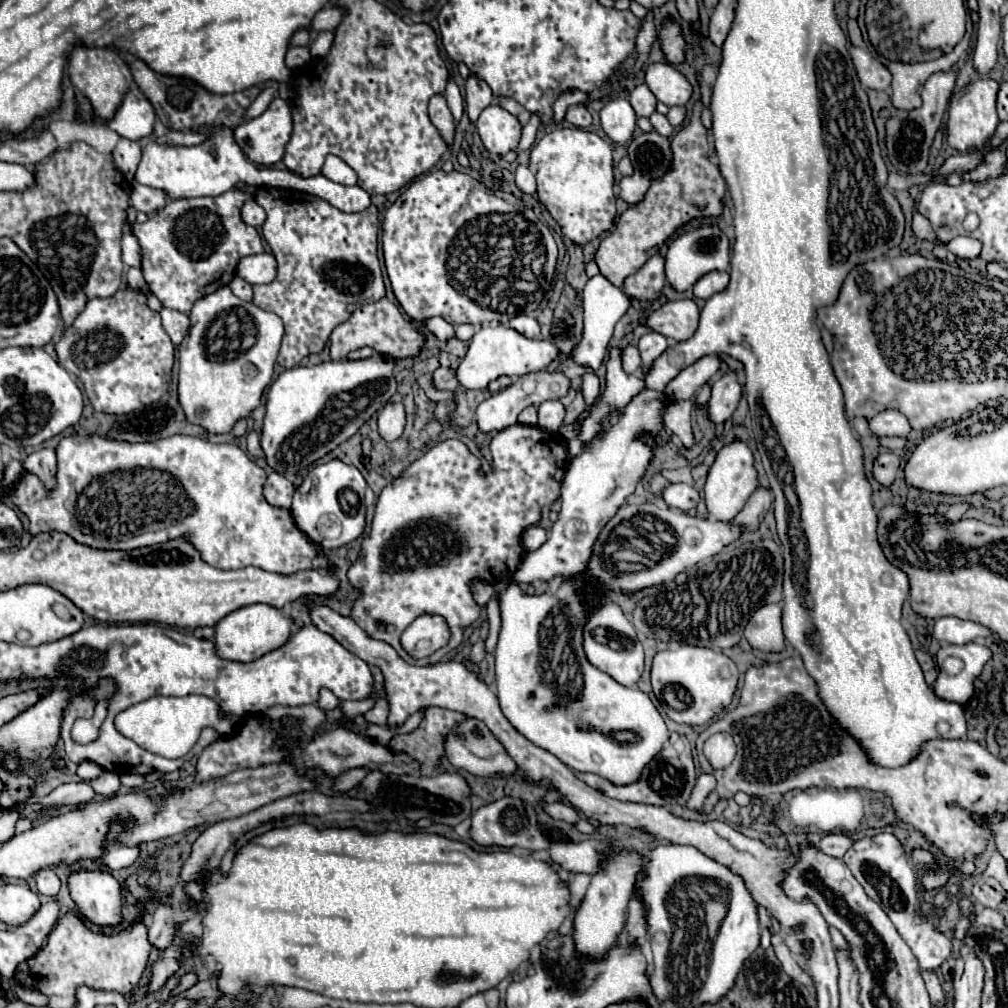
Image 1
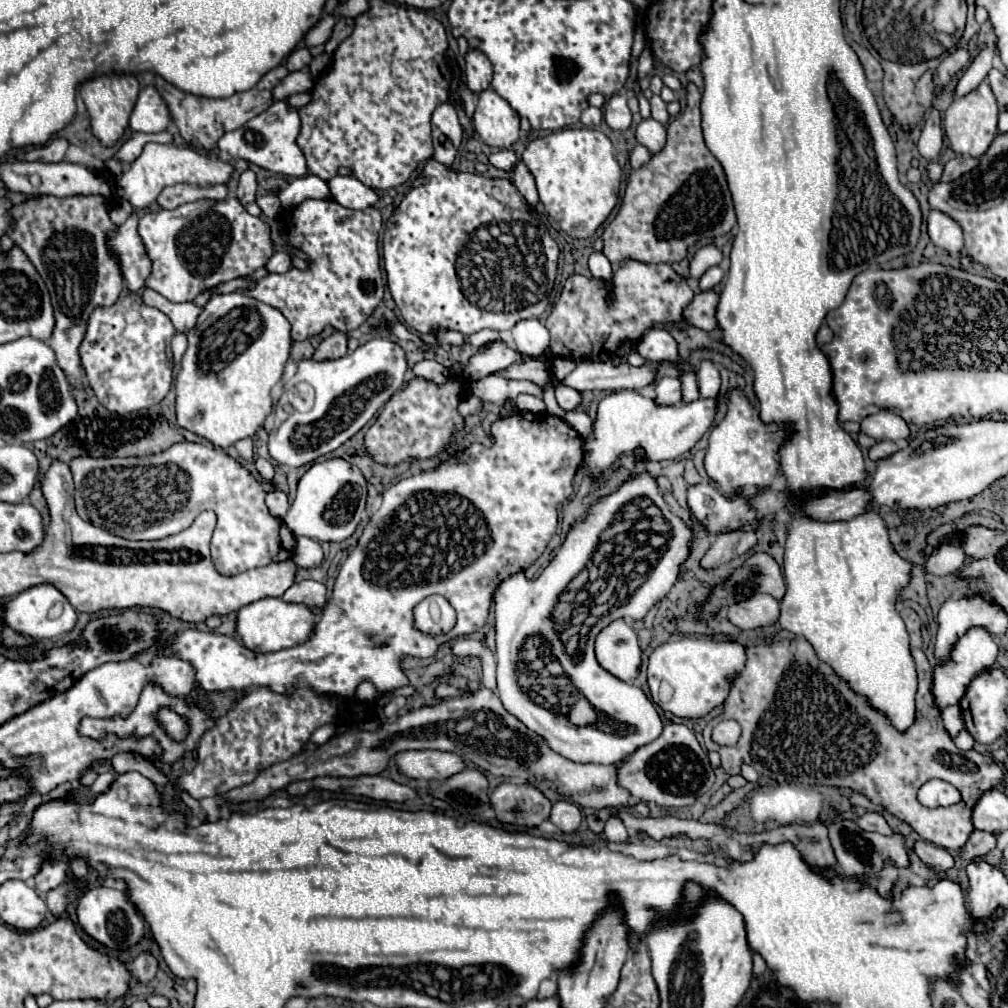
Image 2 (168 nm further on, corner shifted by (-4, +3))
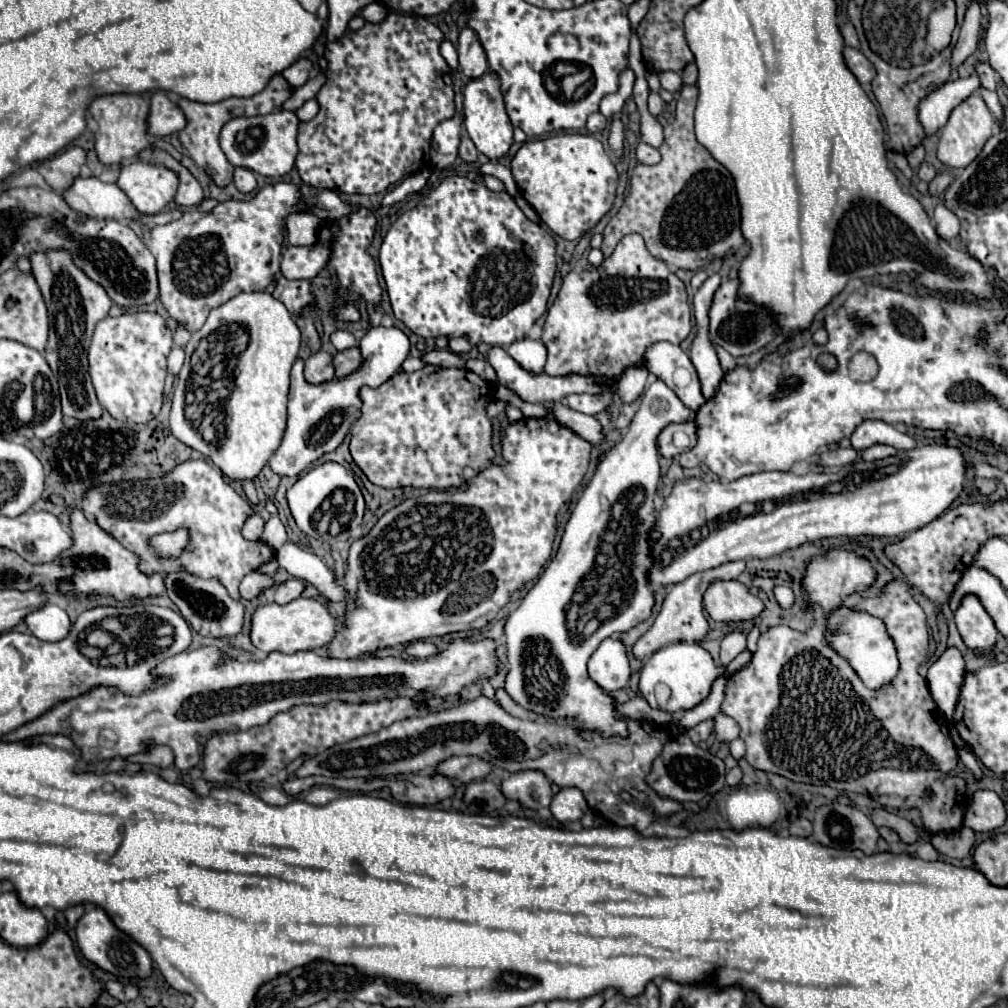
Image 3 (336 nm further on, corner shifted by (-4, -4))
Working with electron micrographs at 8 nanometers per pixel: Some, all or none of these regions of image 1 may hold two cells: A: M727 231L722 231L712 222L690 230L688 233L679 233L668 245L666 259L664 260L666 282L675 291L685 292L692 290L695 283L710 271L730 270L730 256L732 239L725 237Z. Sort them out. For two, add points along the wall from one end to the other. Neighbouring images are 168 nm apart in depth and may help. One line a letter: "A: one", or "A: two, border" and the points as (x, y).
A: one

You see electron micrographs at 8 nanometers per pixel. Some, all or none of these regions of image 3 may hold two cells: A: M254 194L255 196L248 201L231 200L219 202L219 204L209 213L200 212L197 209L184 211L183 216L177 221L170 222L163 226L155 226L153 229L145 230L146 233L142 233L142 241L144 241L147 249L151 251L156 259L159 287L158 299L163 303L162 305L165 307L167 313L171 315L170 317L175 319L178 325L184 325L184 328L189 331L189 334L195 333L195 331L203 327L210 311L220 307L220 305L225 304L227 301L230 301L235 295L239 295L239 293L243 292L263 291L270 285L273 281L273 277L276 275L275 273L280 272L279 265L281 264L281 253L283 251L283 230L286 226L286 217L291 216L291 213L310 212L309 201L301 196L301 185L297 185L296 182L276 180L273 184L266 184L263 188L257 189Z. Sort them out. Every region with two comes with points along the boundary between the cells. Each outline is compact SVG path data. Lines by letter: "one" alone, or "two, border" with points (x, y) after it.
A: one

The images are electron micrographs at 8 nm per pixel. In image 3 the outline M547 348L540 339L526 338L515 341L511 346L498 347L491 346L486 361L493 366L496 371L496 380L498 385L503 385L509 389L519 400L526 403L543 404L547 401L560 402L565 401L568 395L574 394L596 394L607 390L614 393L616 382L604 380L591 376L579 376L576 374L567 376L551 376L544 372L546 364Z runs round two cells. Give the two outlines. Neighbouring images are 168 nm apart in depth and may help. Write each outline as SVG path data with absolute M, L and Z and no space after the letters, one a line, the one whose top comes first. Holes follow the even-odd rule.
M526 338L515 341L506 347L506 353L528 373L539 375L544 372L547 348L544 348L540 339Z
M491 346L486 361L493 366L496 371L496 380L498 385L503 385L504 388L509 389L519 400L526 401L526 403L543 404L547 401L560 402L565 401L568 395L574 394L596 394L607 390L614 393L616 382L611 380L604 380L591 376L579 376L576 374L567 376L551 376L546 375L545 372L539 375L528 373L521 368L513 358L506 353L506 347Z

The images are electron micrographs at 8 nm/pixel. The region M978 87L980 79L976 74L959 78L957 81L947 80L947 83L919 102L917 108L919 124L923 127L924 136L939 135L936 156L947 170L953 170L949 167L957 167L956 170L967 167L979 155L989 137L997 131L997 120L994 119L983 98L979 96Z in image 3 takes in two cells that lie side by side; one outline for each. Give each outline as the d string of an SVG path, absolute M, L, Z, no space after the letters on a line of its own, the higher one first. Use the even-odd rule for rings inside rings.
M972 74L957 81L947 80L947 83L923 98L917 108L917 119L923 127L924 136L939 135L951 111L974 94L978 87L980 87L979 76Z
M976 91L951 111L947 123L942 127L938 136L937 159L947 170L953 170L949 167L957 167L956 170L965 168L979 155L985 142L995 134L995 131L997 131L997 120L994 119L987 104Z

